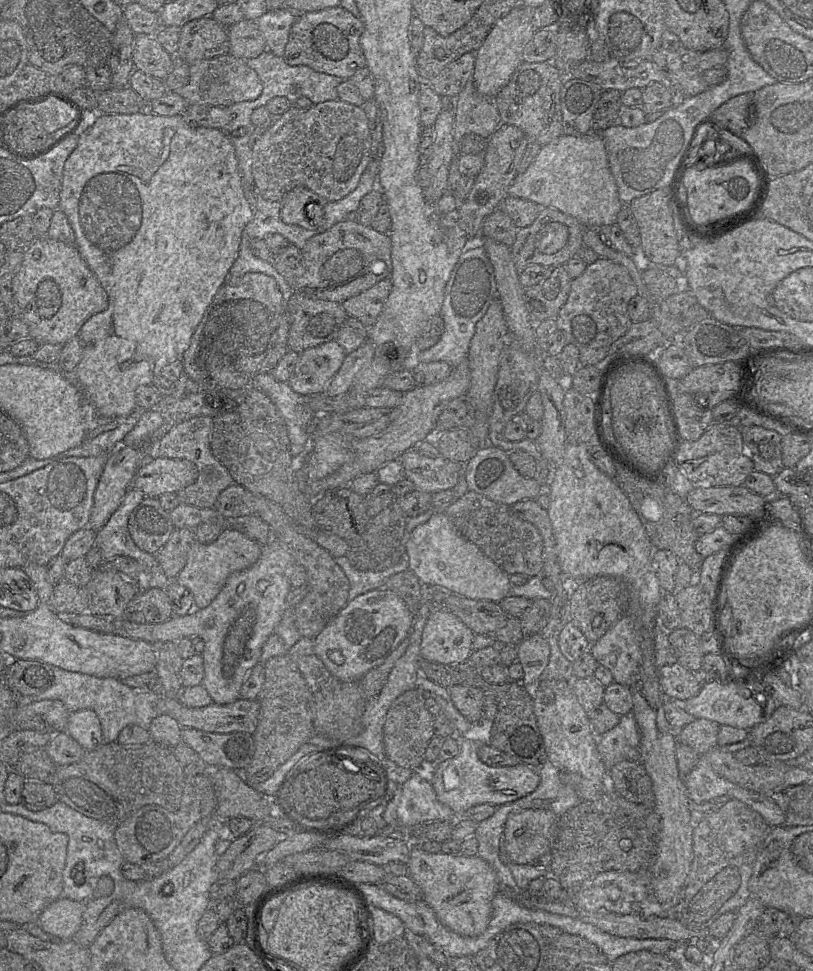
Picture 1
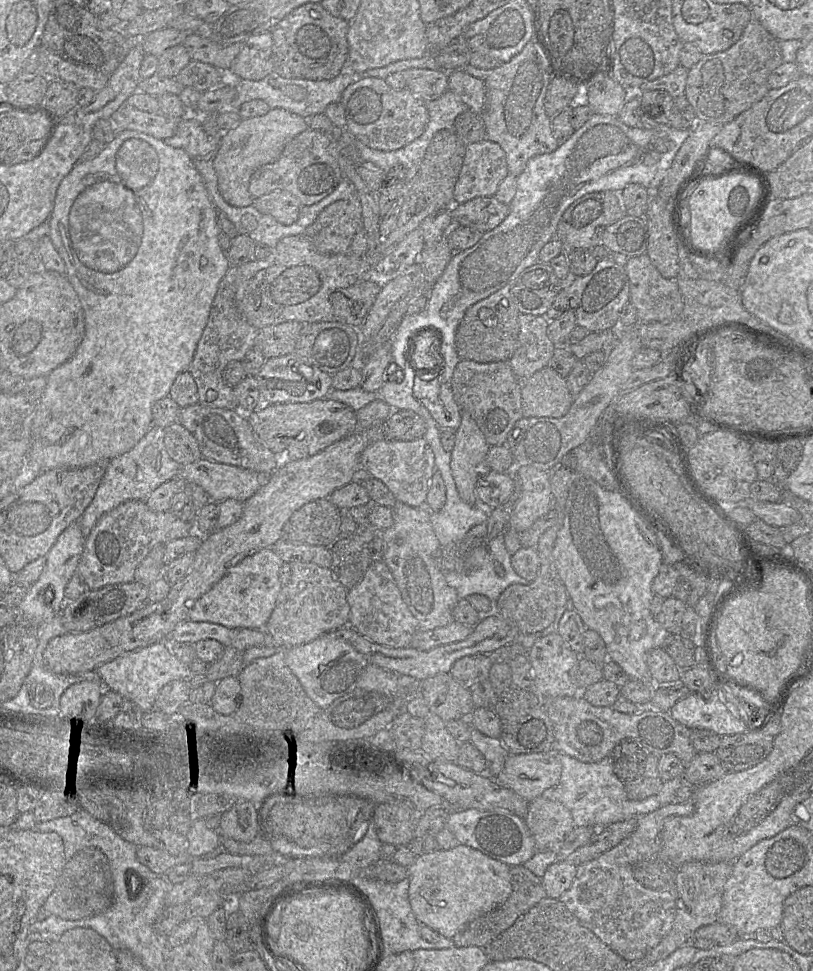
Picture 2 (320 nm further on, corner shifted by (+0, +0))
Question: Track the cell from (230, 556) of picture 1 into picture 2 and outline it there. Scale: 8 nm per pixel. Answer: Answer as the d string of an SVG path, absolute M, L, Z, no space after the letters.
M263 548L249 554L196 600L189 610L188 618L195 622L211 622L228 628L264 629L283 586L279 578L283 563L273 548Z

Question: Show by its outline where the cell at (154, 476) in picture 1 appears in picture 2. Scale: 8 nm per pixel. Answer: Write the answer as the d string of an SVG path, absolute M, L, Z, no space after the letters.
M201 458L181 467L179 477L203 488L210 501L235 499L244 503L268 480L270 474L261 474L234 465Z

